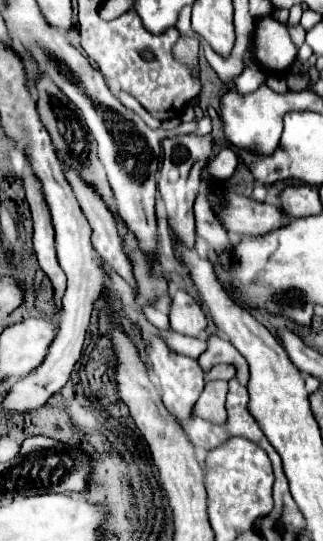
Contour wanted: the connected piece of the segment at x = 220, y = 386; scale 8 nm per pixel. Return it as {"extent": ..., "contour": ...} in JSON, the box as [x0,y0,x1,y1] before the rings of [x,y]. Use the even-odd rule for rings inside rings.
{"extent":[196,381,228,421],"contour":[[[208,381],[198,403],[196,403],[196,415],[202,419],[210,421],[226,421],[226,393],[228,393],[228,383],[226,381]]]}

